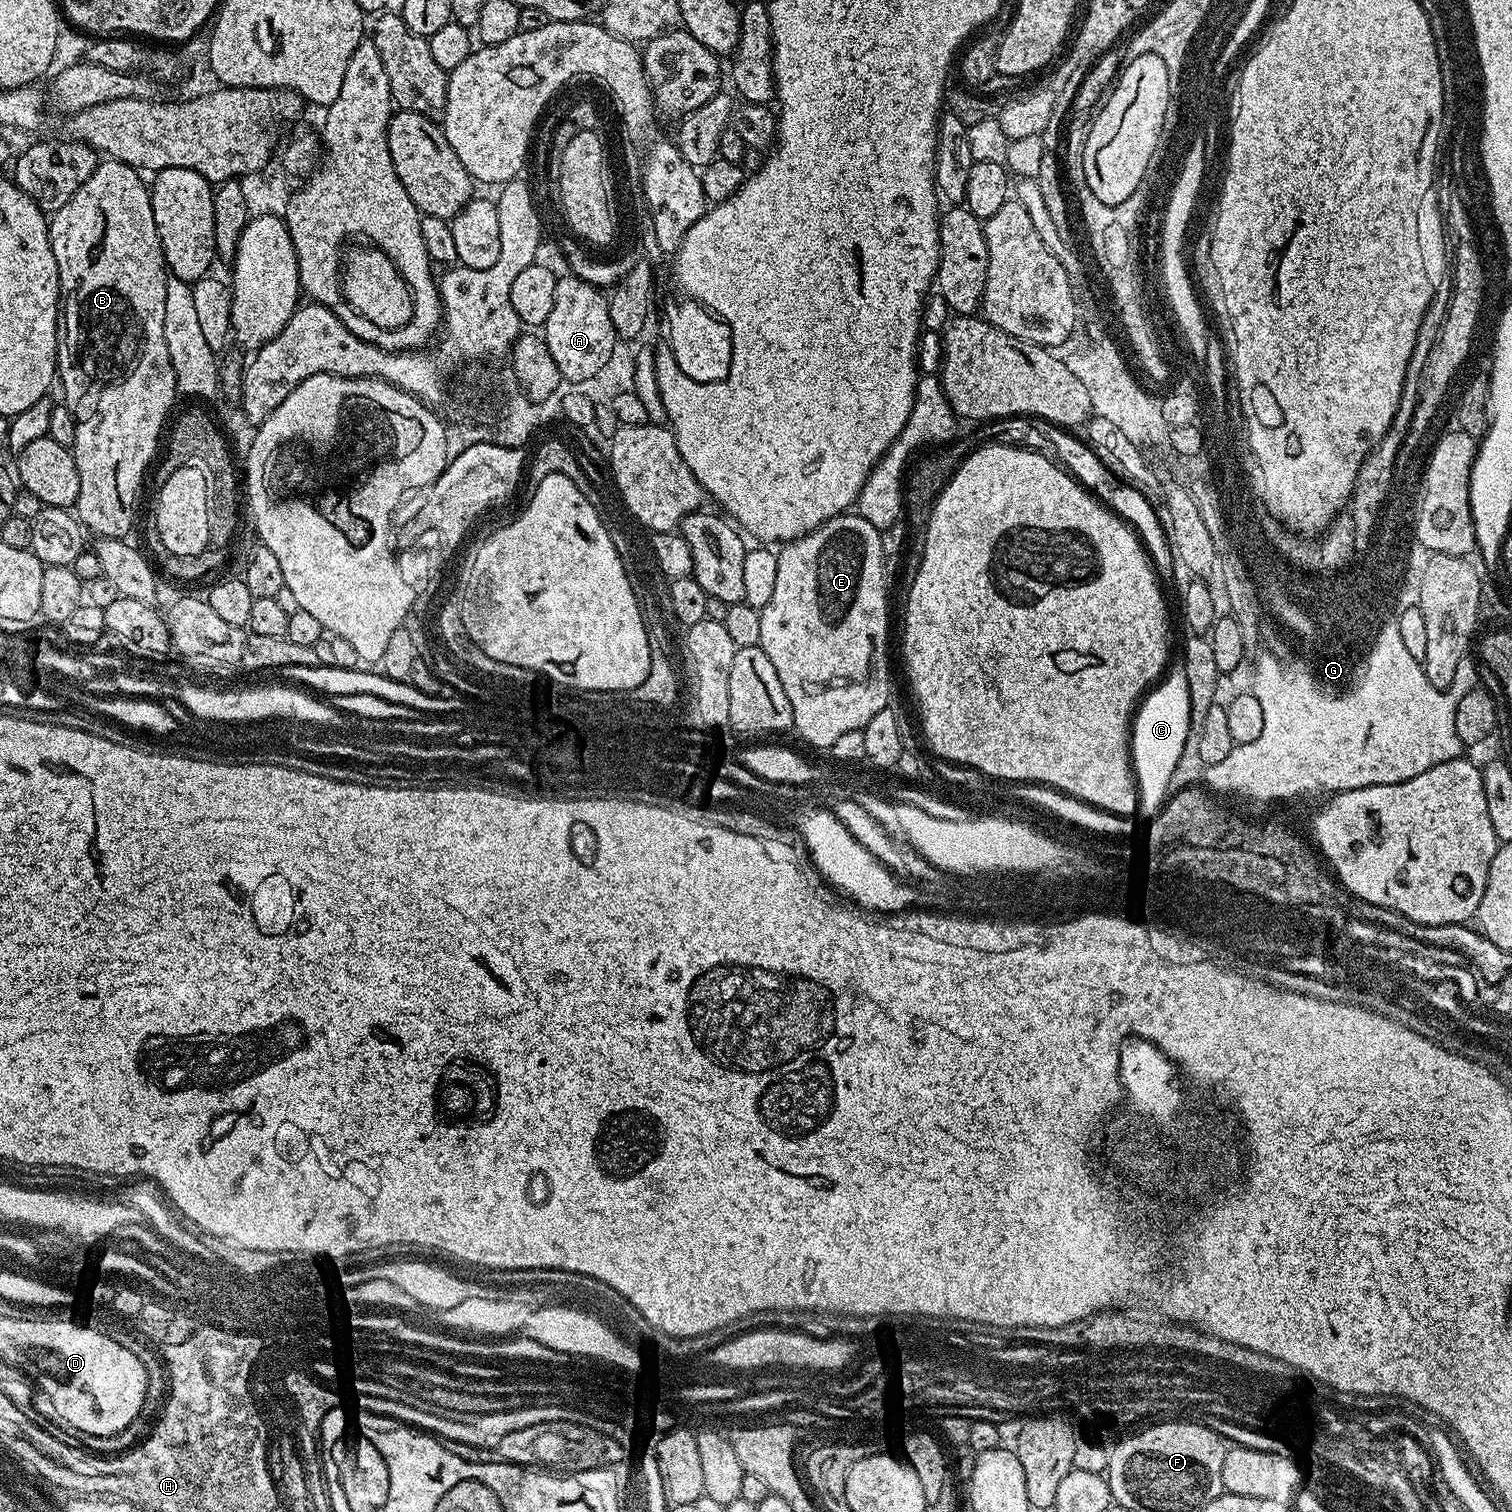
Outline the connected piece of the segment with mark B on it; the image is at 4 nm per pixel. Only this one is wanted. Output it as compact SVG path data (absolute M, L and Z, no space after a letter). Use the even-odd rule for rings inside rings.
M104 158L97 163L94 174L78 186L74 198L66 202L66 206L59 208L57 212L51 213L48 225L48 237L50 246L54 250L54 258L58 262L58 274L60 275L60 294L64 301L62 304L62 335L58 340L58 351L56 363L58 365L58 384L64 387L63 403L72 412L76 419L76 437L71 446L71 454L76 459L78 466L78 498L74 505L75 515L81 525L93 537L103 538L115 536L117 538L127 537L132 523L136 520L136 499L140 496L140 483L144 480L144 471L148 463L157 455L156 443L161 443L162 433L165 431L164 419L172 408L172 403L178 400L176 391L176 379L174 378L174 366L170 362L170 350L166 350L166 338L164 327L166 326L166 282L169 273L166 271L162 246L158 238L158 230L154 222L154 210L152 209L152 194L149 185L144 184L145 177L137 169L129 164L123 164L121 160Z

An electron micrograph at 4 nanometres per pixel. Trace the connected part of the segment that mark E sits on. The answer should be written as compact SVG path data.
M841 514L832 516L824 524L818 525L815 530L797 540L787 541L784 549L776 552L778 558L778 575L774 582L774 594L770 602L760 609L762 618L762 634L759 647L770 658L774 670L778 670L778 679L782 681L782 690L786 690L786 698L790 698L792 711L792 728L812 748L828 750L831 744L842 734L864 729L866 722L878 714L878 710L889 707L888 700L888 582L889 577L883 570L881 529L870 526L866 518L858 514Z

